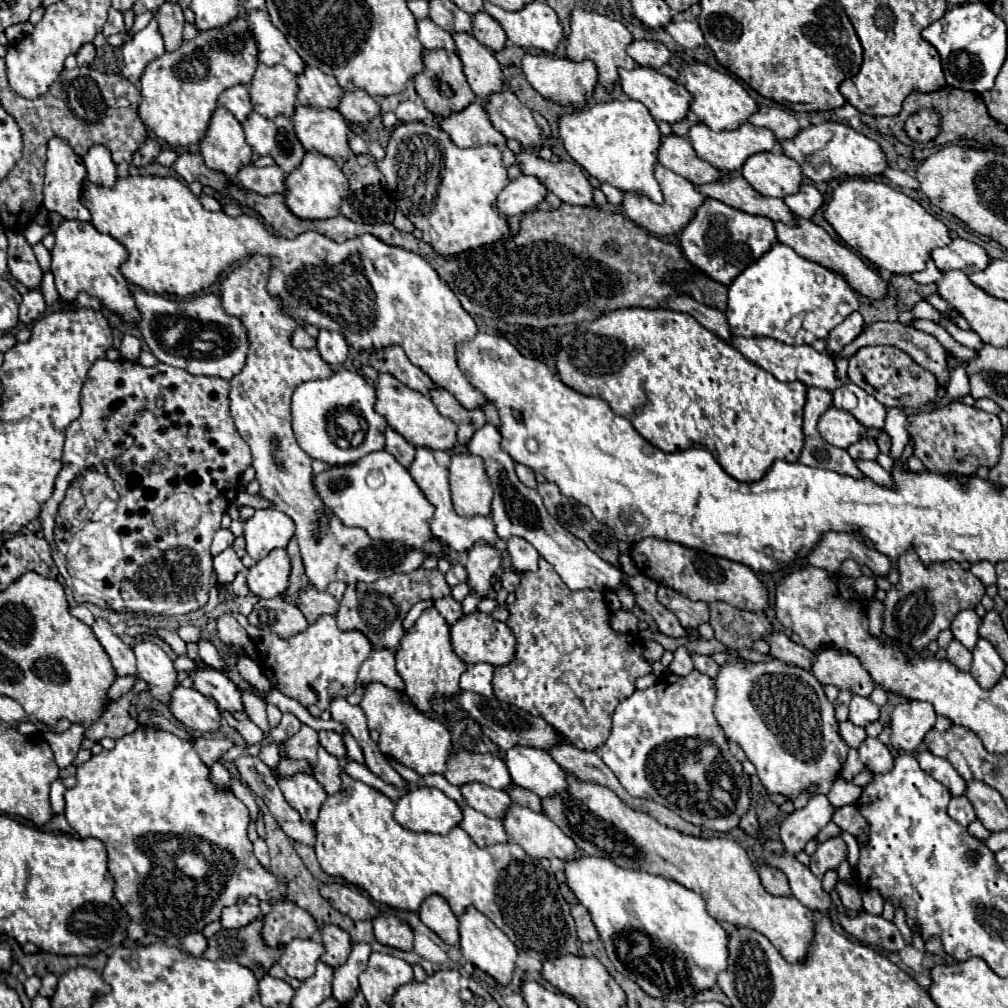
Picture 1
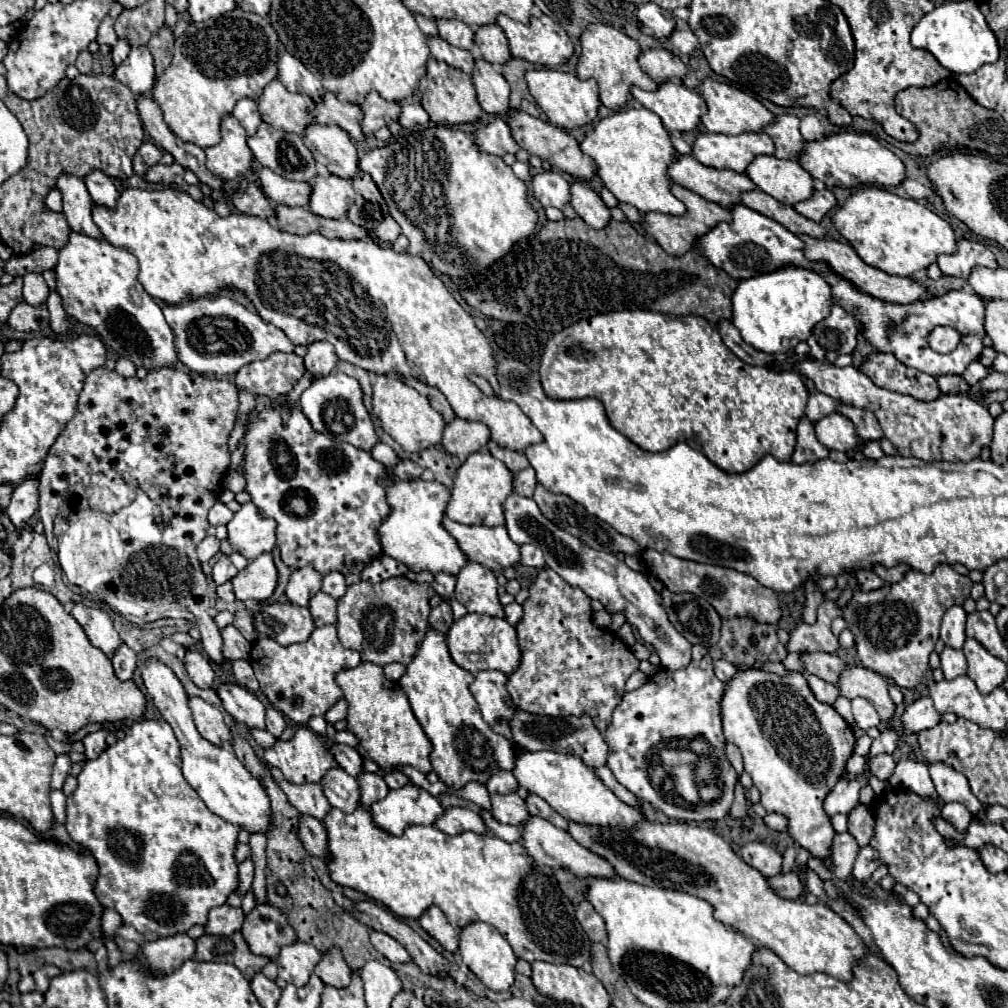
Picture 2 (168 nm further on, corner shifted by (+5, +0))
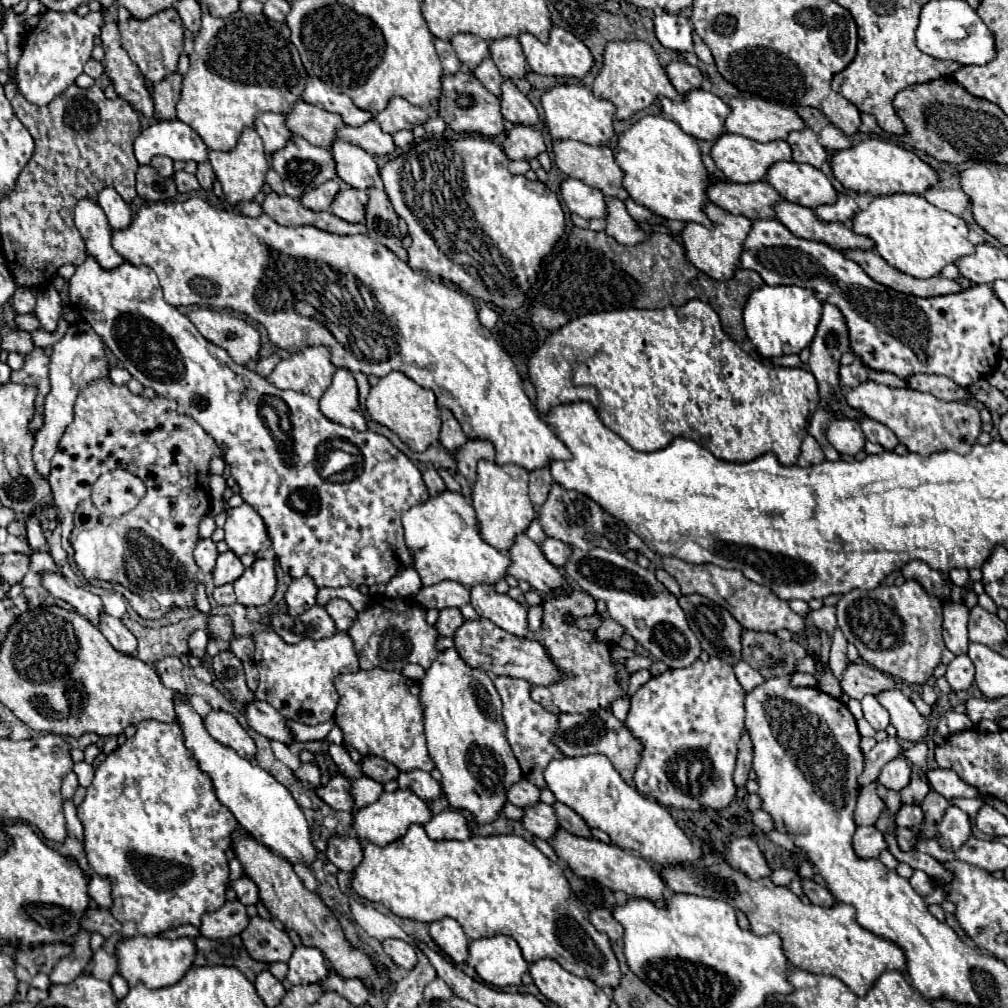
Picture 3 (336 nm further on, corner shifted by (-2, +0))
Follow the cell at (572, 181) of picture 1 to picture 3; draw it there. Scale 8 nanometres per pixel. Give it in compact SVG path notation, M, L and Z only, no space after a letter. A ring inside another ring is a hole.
M608 198L608 228L606 234L610 234L620 244L640 244L646 238L650 238L650 232L644 232L640 224L626 212L624 202L616 198Z

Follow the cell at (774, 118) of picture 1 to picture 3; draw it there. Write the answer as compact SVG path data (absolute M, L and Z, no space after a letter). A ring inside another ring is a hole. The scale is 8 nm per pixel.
M804 128L802 132L792 132L788 136L788 144L792 146L794 162L806 162L814 168L822 168L822 164L828 160L828 152L810 128Z

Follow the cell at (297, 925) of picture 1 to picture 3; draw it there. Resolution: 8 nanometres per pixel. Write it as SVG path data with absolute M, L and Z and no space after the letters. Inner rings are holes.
M260 916L250 918L250 924L240 934L240 938L248 954L258 962L288 962L294 952L294 944L290 942L288 934L276 928L272 920L264 920Z

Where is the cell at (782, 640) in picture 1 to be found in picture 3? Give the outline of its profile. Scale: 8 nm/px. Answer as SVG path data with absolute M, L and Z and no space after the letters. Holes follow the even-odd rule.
M864 662L850 664L848 670L844 672L844 678L840 680L840 684L842 684L842 690L850 698L858 698L858 700L862 700L866 694L876 696L880 692L904 686L902 682L896 682L890 674L884 674Z

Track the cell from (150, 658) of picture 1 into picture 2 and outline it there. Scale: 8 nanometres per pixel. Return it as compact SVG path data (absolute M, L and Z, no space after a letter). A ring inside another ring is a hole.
M147 658L141 666L141 678L145 684L147 694L153 698L155 706L159 708L161 716L169 722L173 728L179 744L181 744L181 756L183 756L183 776L185 780L193 786L193 790L201 796L201 800L207 804L207 808L221 816L227 822L239 824L241 828L247 828L249 832L265 832L269 826L269 816L271 816L271 806L265 790L261 784L245 770L245 766L237 760L233 752L227 752L205 738L197 732L191 710L187 706L187 692L175 672L159 662L157 658Z

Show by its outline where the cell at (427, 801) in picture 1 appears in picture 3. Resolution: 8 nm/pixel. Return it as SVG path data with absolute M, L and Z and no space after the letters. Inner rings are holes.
M396 790L392 794L382 792L382 796L374 804L358 808L354 814L354 820L352 820L352 828L356 830L356 838L360 842L372 842L378 846L386 846L386 844L402 838L410 824L424 824L430 818L432 818L432 812L422 798L418 798L410 790Z

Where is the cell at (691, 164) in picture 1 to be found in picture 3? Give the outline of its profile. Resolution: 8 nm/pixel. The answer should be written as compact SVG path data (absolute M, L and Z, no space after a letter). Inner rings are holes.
M718 182L708 188L708 198L716 206L732 212L742 214L750 220L772 220L774 206L782 200L780 194L766 182L752 182L752 184L736 184L736 182Z

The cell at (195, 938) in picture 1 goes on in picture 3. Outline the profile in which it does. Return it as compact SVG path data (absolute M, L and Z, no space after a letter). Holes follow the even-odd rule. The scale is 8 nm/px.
M132 936L116 944L118 974L128 982L128 986L136 986L138 982L142 982L148 988L172 986L192 966L194 954L196 954L196 946L192 938L168 940L168 938L158 938L158 936Z

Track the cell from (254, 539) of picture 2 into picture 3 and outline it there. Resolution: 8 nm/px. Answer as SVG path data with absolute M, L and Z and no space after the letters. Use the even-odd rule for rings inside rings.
M248 504L228 508L228 518L224 524L224 542L236 556L256 554L260 550L270 548L268 532L264 530L264 520Z

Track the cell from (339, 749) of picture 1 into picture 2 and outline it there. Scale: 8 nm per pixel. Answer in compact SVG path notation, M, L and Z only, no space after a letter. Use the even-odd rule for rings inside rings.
M331 744L329 752L339 762L339 766L343 770L347 770L347 774L357 776L357 774L363 772L361 770L361 756L359 756L359 752L355 748L351 748L347 744Z

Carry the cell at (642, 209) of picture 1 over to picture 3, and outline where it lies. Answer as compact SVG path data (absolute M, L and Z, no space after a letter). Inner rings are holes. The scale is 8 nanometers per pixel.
M708 204L706 208L706 214L708 218L714 222L714 228L708 230L700 224L694 224L694 222L688 222L684 232L682 232L682 240L684 240L684 248L688 252L688 260L702 272L706 272L708 276L716 278L716 280L730 280L734 276L734 272L738 270L738 264L740 264L740 254L742 254L742 246L744 246L744 240L752 228L752 222L746 218L746 216L734 216L726 210L722 210L720 206L716 204Z

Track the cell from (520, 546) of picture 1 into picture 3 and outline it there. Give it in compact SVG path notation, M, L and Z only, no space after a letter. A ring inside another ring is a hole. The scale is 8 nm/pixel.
M546 538L546 542L540 548L546 554L546 558L558 568L564 568L566 560L572 554L572 548L568 544L564 544L562 540L556 540L556 538Z

